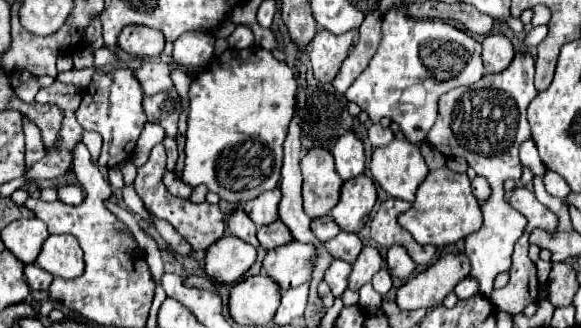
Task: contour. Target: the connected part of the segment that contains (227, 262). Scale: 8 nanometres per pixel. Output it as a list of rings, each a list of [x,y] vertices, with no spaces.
[[[226,234],[206,250],[204,262],[210,278],[232,284],[256,262],[256,248],[232,234]]]

